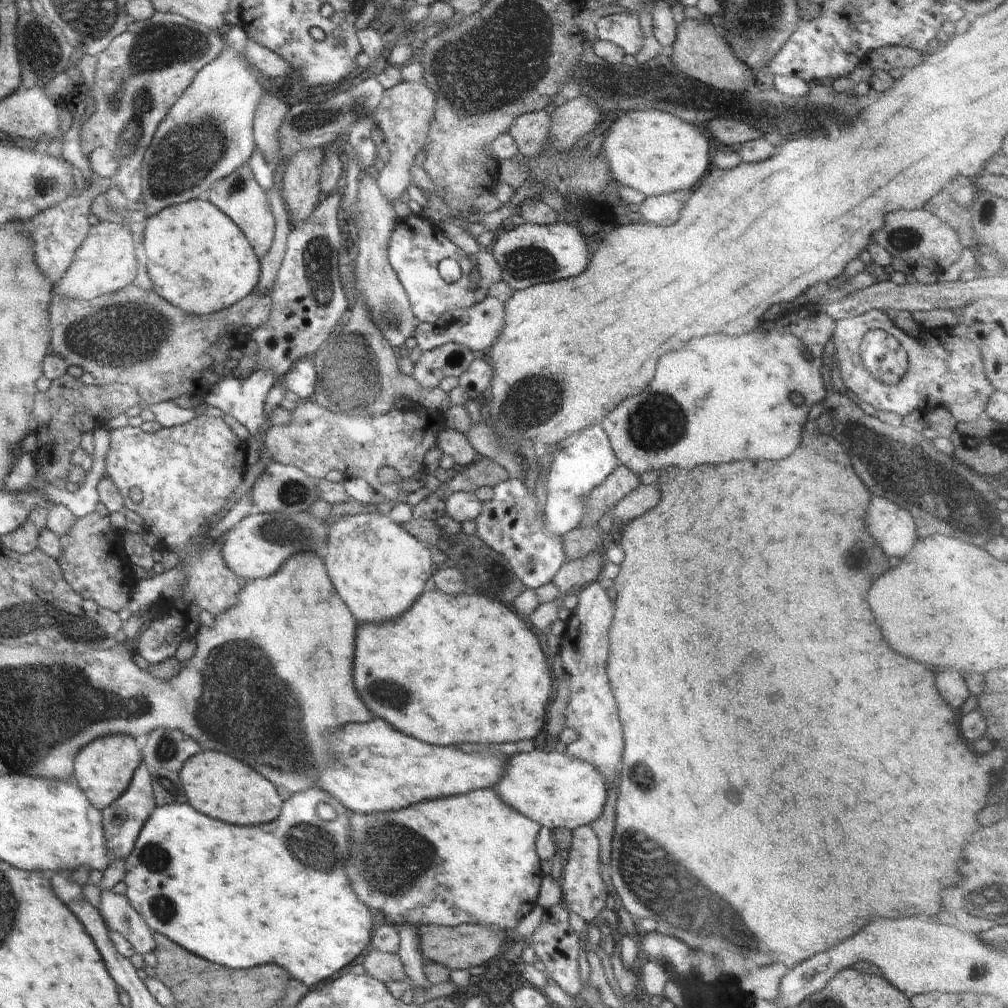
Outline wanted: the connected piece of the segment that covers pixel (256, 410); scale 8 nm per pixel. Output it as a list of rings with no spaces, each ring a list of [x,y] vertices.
[[[264,366],[264,368],[262,368],[262,370],[255,370],[254,373],[249,377],[246,378],[245,380],[243,379],[239,379],[237,378],[237,375],[234,375],[232,378],[230,378],[230,376],[228,376],[228,378],[224,378],[224,380],[220,380],[220,382],[218,382],[218,384],[214,384],[214,386],[212,386],[212,388],[209,388],[209,390],[202,396],[202,400],[205,401],[207,404],[210,404],[210,406],[214,406],[214,408],[218,408],[218,410],[223,410],[226,415],[230,415],[233,418],[235,417],[236,420],[238,420],[238,422],[240,422],[240,424],[243,424],[248,431],[250,432],[250,434],[252,435],[253,438],[255,438],[257,441],[259,441],[259,454],[260,456],[258,456],[258,461],[268,458],[270,460],[272,460],[272,458],[270,458],[270,456],[268,456],[268,452],[266,451],[266,442],[265,442],[265,438],[266,438],[266,420],[264,418],[264,400],[266,398],[266,394],[268,394],[270,388],[272,388],[272,386],[274,386],[275,383],[279,382],[279,377],[276,376],[276,372],[274,372],[274,370],[272,370],[272,368],[266,368],[266,366]]]

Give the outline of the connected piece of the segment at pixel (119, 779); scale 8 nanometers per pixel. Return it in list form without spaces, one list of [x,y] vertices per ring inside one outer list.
[[[109,734],[86,744],[86,748],[78,752],[74,780],[89,797],[90,804],[93,804],[94,808],[105,809],[125,794],[141,763],[140,750],[134,738],[128,738],[126,734],[124,736]]]

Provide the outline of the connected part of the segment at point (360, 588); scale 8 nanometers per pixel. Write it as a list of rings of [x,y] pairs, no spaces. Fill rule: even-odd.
[[[378,511],[344,515],[337,522],[332,523],[328,530],[323,560],[336,592],[350,608],[358,626],[370,622],[384,624],[384,622],[398,620],[398,616],[410,610],[416,596],[424,592],[424,584],[433,575],[434,568],[427,545],[410,535],[399,524],[394,523],[388,514]]]

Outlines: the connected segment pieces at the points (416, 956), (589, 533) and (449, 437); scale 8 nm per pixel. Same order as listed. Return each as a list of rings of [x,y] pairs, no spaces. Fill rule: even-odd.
[[[399,926],[399,949],[404,967],[404,974],[410,978],[410,986],[428,989],[431,983],[424,975],[424,966],[427,963],[419,947],[418,929],[411,926]]]
[[[573,528],[562,538],[565,562],[576,562],[586,558],[588,554],[594,553],[601,542],[601,535],[593,528]],[[597,541],[597,542],[596,542]]]
[[[444,428],[437,435],[437,439],[438,448],[442,450],[443,454],[448,454],[454,460],[457,469],[468,466],[470,463],[474,464],[479,460],[478,454],[468,442],[467,436],[456,429]]]

